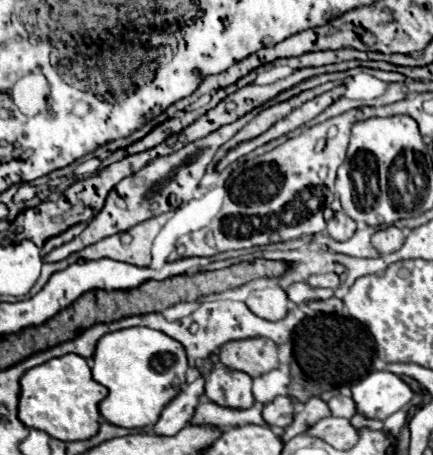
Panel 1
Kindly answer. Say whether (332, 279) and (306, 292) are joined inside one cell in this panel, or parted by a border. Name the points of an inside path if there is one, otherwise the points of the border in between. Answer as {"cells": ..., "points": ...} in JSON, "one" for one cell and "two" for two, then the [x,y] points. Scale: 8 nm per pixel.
{"cells":"two","points":[[307,281],[308,284],[310,284],[310,286],[313,286],[314,288],[329,288],[333,291],[336,291]]}

